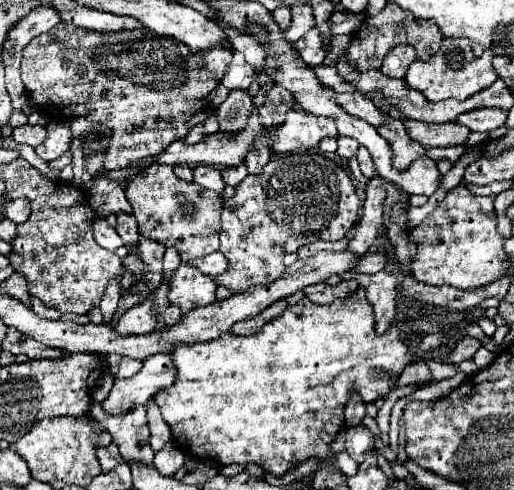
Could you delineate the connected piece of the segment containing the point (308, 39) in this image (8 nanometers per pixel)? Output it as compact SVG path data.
M313 27L311 31L307 31L297 43L295 49L299 51L299 57L309 65L309 67L317 67L323 63L325 59L325 45L321 45L321 33L317 33L317 29Z

